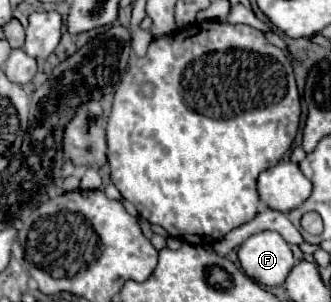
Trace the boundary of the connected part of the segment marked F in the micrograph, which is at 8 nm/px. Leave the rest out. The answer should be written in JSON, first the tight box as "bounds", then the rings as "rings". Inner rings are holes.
{"bounds":[237,231,295,285],"rings":[[[275,231],[251,235],[239,247],[237,257],[245,275],[259,285],[281,285],[295,263],[291,245]]]}

